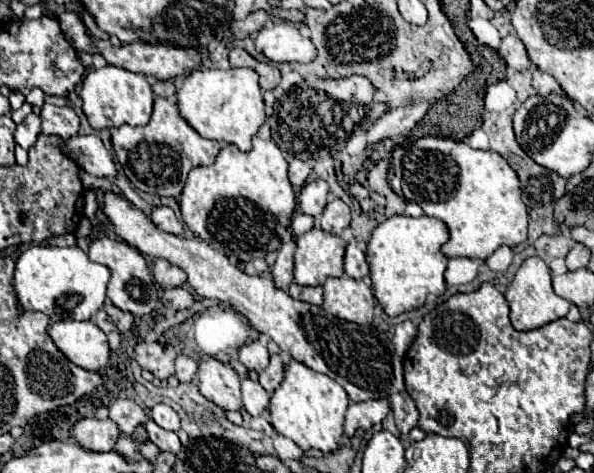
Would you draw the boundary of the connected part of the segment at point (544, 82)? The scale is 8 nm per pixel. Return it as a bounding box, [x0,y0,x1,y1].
[533,70,559,96]

